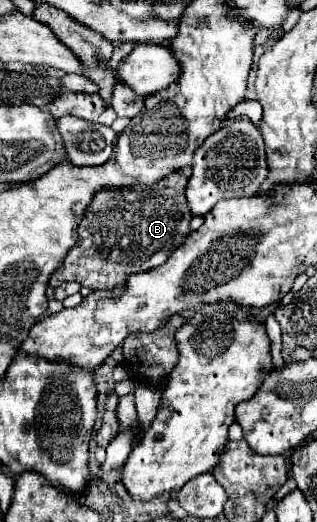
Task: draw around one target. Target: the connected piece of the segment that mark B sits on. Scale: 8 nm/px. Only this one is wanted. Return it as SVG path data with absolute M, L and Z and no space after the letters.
M181 171L161 179L153 187L109 187L95 195L79 223L79 239L65 255L61 267L51 275L49 285L59 287L77 281L93 291L125 287L127 277L163 265L169 255L187 239L191 211L185 201L187 177Z

